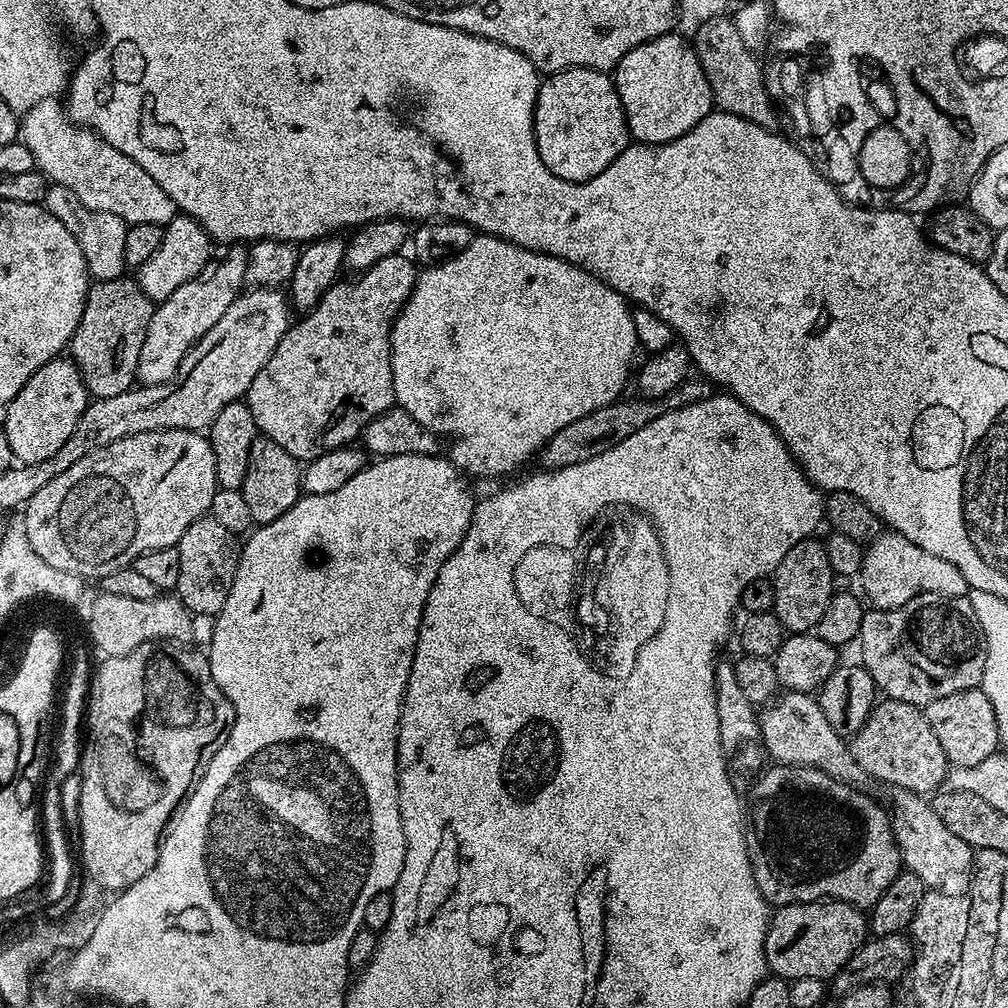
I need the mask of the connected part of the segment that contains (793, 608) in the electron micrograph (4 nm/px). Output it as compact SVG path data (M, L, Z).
M809 538L791 545L788 552L776 564L776 573L770 576L774 600L772 611L775 612L789 633L811 633L816 627L818 618L822 618L826 610L826 602L830 602L834 591L834 573L830 566L830 558L826 554L823 543L816 538Z

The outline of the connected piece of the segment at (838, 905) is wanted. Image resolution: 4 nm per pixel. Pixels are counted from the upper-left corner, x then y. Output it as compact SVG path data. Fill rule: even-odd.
M813 900L811 904L786 904L771 913L764 939L768 972L785 982L798 978L831 981L860 949L869 931L865 913L841 900Z

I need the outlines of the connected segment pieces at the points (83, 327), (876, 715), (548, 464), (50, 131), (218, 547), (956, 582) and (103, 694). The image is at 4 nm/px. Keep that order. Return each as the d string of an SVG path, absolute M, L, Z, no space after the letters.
M132 278L97 280L89 287L86 306L82 310L78 330L74 330L70 345L70 358L82 374L84 385L88 387L89 397L98 400L114 398L114 394L129 392L137 383L138 354L142 354L142 342L146 342L146 330L152 317L153 307L154 301Z
M887 698L873 707L864 725L851 737L850 749L865 777L873 776L905 792L935 793L945 783L950 767L942 742L930 730L923 711L917 705Z
M689 378L676 387L666 399L624 400L625 398L617 398L613 404L607 404L586 414L586 418L577 418L576 421L570 422L570 426L562 426L562 430L558 430L558 434L550 437L544 447L539 449L539 467L551 470L566 466L578 466L578 462L586 462L586 458L594 458L598 454L618 446L618 442L623 442L625 438L630 438L630 434L642 430L642 426L650 426L650 422L654 422L654 418L666 414L669 408L681 408L687 404L693 404L713 395L713 392L714 388L711 383L700 378Z
M59 99L43 100L38 102L38 106L23 113L20 134L23 144L34 154L36 168L43 172L52 184L61 184L74 190L74 194L78 194L78 202L90 206L90 210L118 214L118 218L122 218L129 226L133 224L166 226L178 215L177 206L170 198L170 194L166 194L166 190L162 190L162 186L158 186L158 182L154 182L154 178L150 178L150 174L146 174L146 170L142 170L142 166L134 162L134 158L126 158L122 150L114 150L114 146L110 146L110 142L102 139L97 132L77 124L68 115L65 105Z
M210 514L195 520L186 530L186 534L182 534L175 546L178 550L179 569L178 586L174 592L193 617L215 618L222 606L226 606L230 586L234 586L234 578L240 565L241 547L237 533L226 530L226 526L222 526L222 522L218 522Z
M891 530L881 531L864 548L864 561L860 567L858 583L864 587L863 595L873 609L897 608L922 594L954 598L967 596L970 591L966 578L962 578L962 573L958 571L958 566L937 558L935 554L929 554L922 550L922 546L914 546L910 538Z
M164 642L159 646L150 643L130 654L110 656L101 661L100 669L97 667L91 673L86 743L78 765L80 856L89 878L98 887L105 888L108 894L119 894L156 864L168 821L189 795L206 753L231 728L236 715L226 694L222 694L218 682L214 682L210 662L203 651L191 652L188 646L176 642Z

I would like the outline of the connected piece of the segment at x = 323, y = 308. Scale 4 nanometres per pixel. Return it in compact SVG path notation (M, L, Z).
M397 254L382 258L382 262L370 266L370 270L348 278L352 280L341 279L328 288L323 298L301 315L297 324L295 321L289 327L266 366L258 370L258 378L250 382L246 403L250 414L254 414L257 433L278 442L294 459L307 462L323 452L351 445L355 441L352 439L355 436L357 439L366 425L396 404L392 381L392 327L396 315L404 310L418 275L417 265L406 257Z

